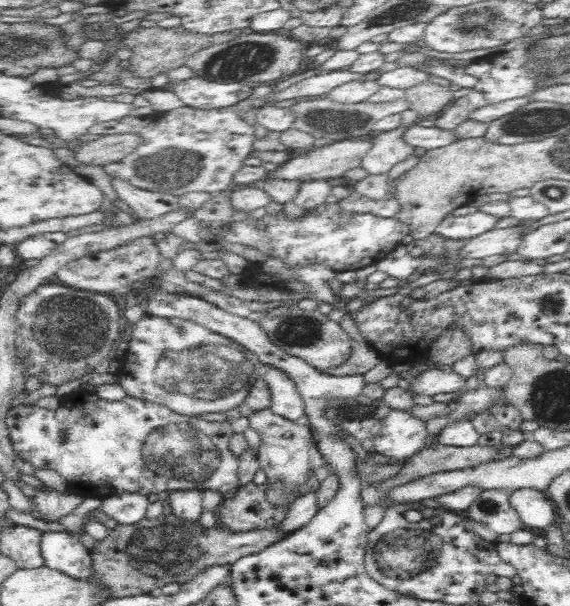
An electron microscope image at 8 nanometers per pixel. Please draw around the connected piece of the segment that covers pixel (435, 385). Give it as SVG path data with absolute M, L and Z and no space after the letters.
M435 368L420 373L411 380L408 392L412 395L427 395L433 397L437 393L451 393L457 391L465 385L458 373L446 372L443 369Z

